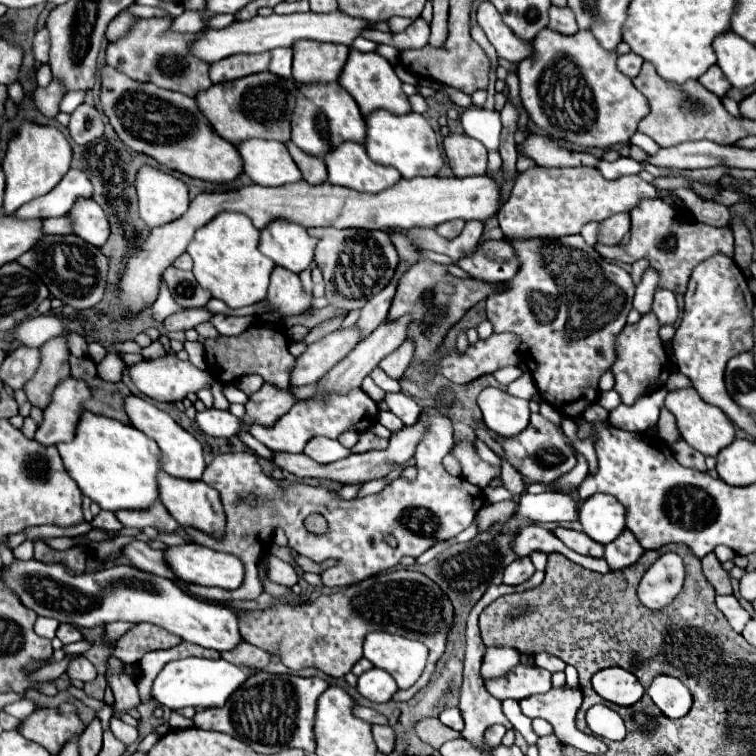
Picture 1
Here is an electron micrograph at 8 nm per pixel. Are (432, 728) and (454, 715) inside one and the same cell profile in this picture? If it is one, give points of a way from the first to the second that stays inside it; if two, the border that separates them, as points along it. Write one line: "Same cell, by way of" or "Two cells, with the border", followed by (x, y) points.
Two cells, with the border (439, 717), (440, 721), (444, 725), (446, 725), (446, 727), (450, 727), (450, 729), (454, 729), (454, 731), (460, 733)

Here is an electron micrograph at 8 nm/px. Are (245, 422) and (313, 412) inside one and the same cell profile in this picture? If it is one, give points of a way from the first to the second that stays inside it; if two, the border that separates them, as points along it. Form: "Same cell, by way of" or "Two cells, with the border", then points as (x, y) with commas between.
Two cells, with the border (249, 432), (249, 428), (253, 424), (258, 424), (265, 428), (273, 427), (278, 422), (278, 419), (286, 415), (297, 402)

